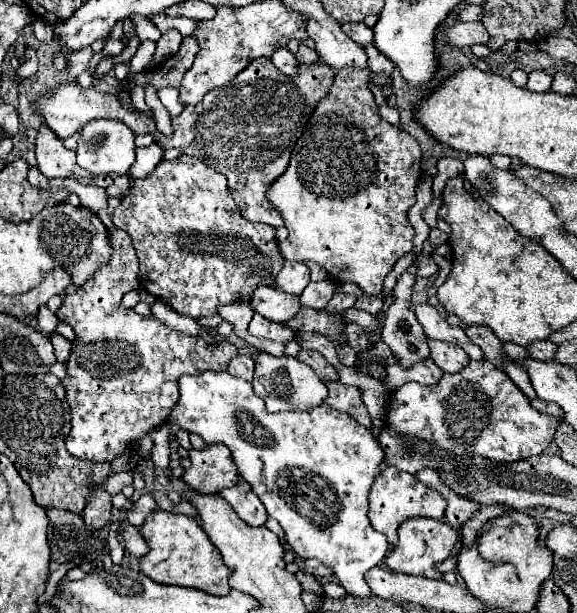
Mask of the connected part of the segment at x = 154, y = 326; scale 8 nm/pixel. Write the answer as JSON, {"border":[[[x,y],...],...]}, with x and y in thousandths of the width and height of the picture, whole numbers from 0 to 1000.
{"border":[[[189,375],[196,414],[192,424],[172,437],[161,454],[154,454],[130,480],[116,480],[109,499],[99,506],[102,522],[116,525],[133,551],[127,555],[123,581],[116,591],[116,617],[109,630],[116,636],[116,653],[123,659],[123,705],[113,718],[120,741],[133,747],[151,747],[161,754],[192,754],[199,744],[251,711],[262,698],[289,685],[303,653],[310,649],[307,620],[314,610],[341,610],[352,604],[390,604],[397,591],[414,577],[400,558],[359,561],[352,551],[331,551],[317,542],[303,542],[269,519],[251,519],[210,496],[210,483],[224,473],[241,470],[241,431],[237,414],[227,401],[227,388],[206,375]]]}

